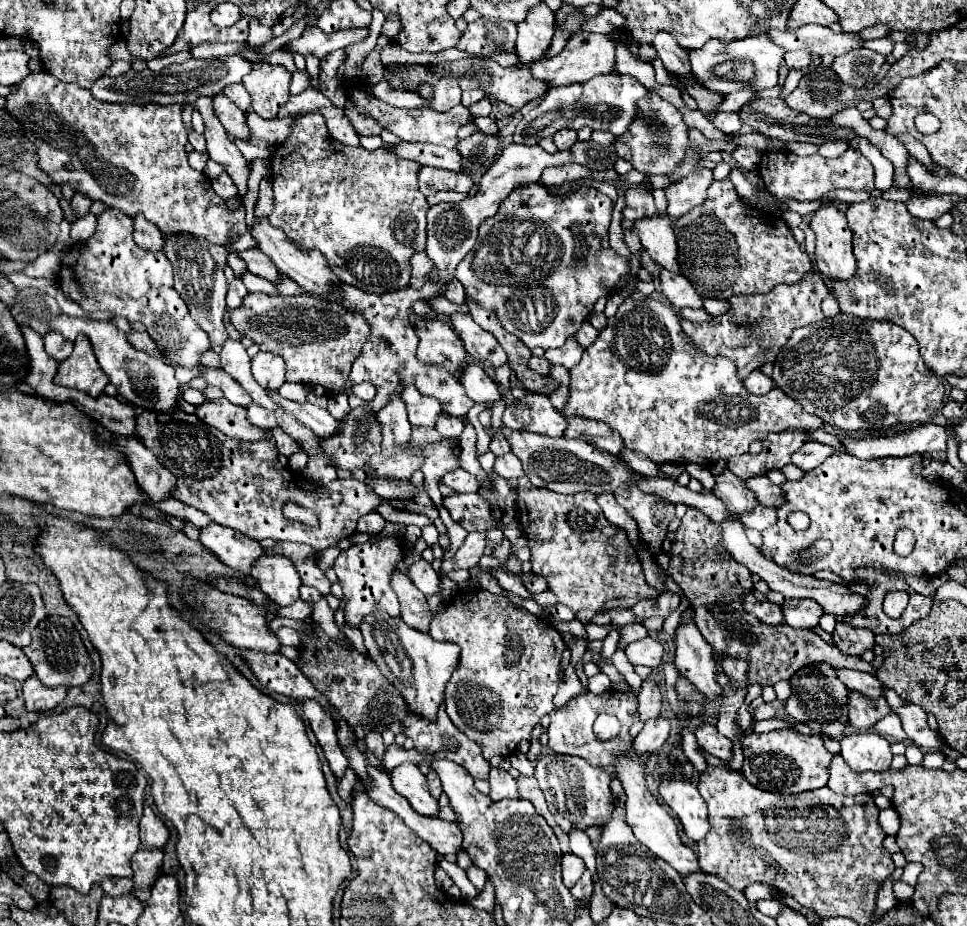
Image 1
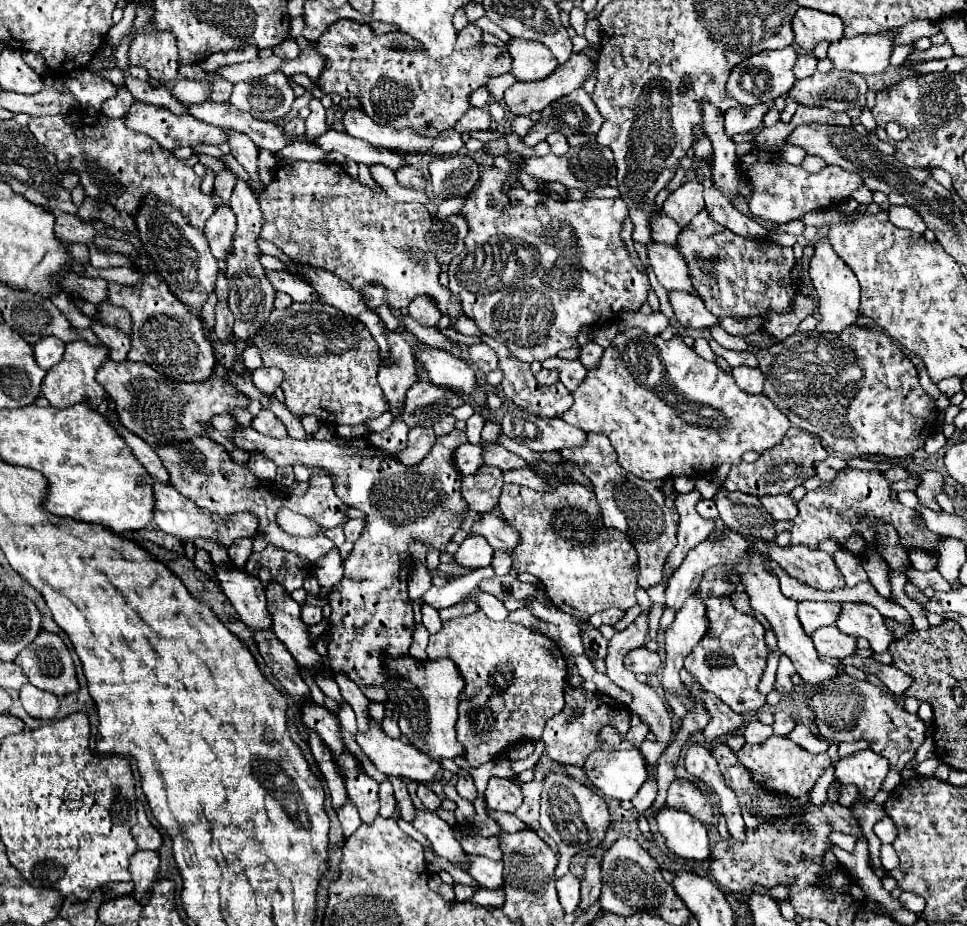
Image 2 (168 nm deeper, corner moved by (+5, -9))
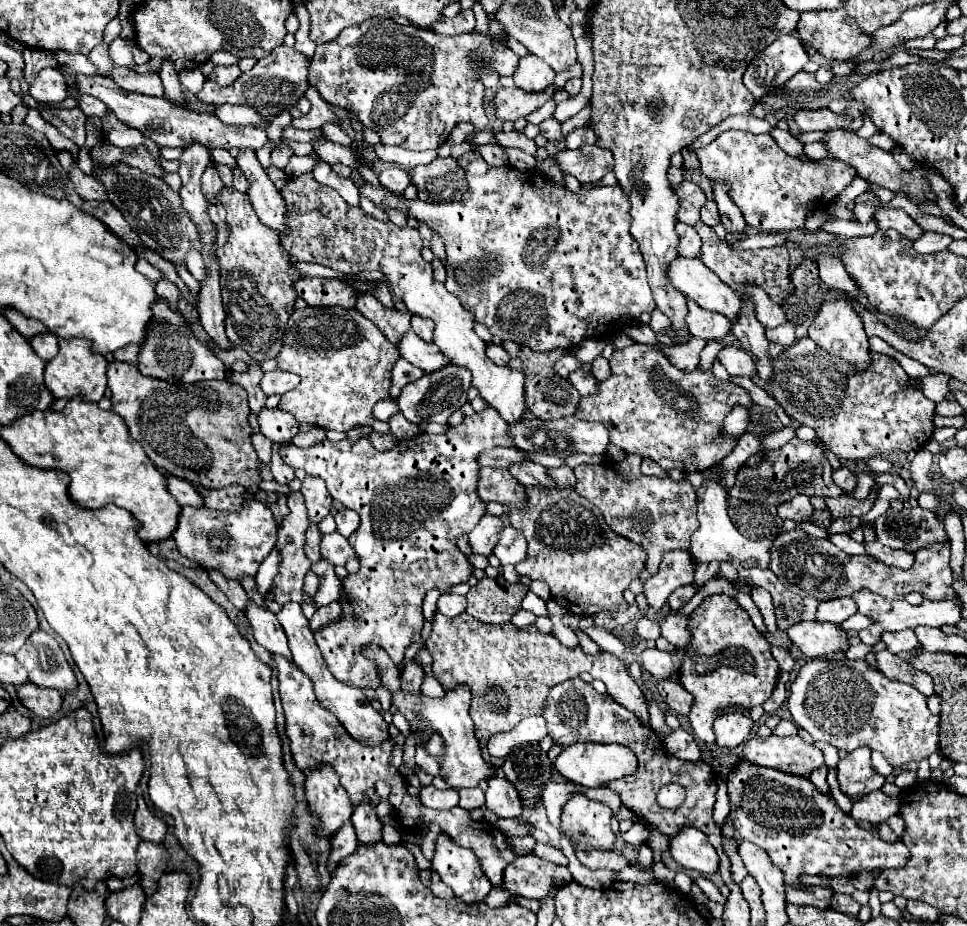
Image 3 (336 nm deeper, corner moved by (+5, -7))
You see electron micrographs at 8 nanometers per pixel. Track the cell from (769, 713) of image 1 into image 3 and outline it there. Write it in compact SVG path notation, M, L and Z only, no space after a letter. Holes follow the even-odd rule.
M782 718L780 724L774 728L776 736L796 736L796 732L798 732L798 726L792 720L786 720L786 718Z

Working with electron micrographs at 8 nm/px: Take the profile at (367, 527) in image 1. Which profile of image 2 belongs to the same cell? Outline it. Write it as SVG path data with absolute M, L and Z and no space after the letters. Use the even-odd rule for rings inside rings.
M348 520L348 522L344 524L346 540L348 540L348 542L356 542L358 536L362 534L362 528L364 528L364 520Z

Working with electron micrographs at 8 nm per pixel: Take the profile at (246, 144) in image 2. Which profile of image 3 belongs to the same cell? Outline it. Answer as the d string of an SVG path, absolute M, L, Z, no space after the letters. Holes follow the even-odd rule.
M242 148L238 152L236 162L250 184L248 196L250 196L250 202L252 202L254 212L258 214L260 222L264 222L266 226L270 226L278 232L284 232L284 228L286 228L284 198L280 196L278 188L268 178L266 170L260 166L260 162L256 158L256 150Z

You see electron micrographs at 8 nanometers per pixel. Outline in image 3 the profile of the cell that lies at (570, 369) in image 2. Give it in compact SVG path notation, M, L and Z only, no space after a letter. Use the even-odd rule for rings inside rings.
M582 368L574 370L574 372L568 376L568 382L580 392L580 396L590 396L590 394L596 392L596 378L594 378L590 372L582 370Z

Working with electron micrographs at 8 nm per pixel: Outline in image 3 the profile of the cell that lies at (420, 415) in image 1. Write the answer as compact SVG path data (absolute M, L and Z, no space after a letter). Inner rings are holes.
M448 366L448 368L440 368L440 372L424 374L422 378L418 378L402 388L402 394L398 398L398 408L402 410L402 414L408 422L444 424L448 420L448 416L466 402L470 380L472 380L472 376L470 376L468 368L464 368L464 366Z

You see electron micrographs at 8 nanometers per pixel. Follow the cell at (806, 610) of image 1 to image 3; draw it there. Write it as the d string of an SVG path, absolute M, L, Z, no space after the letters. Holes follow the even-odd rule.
M834 598L834 600L820 602L818 612L816 612L816 620L818 622L842 624L852 614L856 614L854 600L850 600L850 598Z

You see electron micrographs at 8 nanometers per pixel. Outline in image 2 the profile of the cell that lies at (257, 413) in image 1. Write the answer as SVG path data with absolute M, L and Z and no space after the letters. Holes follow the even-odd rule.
M260 410L260 414L252 420L252 428L258 430L264 436L272 436L272 438L284 438L286 426L270 412L270 410Z

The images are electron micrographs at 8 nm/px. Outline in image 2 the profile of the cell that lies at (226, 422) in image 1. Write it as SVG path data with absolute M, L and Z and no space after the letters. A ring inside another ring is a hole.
M240 426L240 430L234 432L234 444L252 452L260 450L266 458L276 462L276 466L312 466L312 468L322 468L330 474L334 482L336 496L344 500L346 506L358 508L366 514L366 526L362 536L354 542L354 550L350 556L344 560L344 578L338 582L336 592L340 598L334 598L334 592L330 594L328 602L332 608L332 614L328 618L328 634L330 640L326 644L326 652L330 658L330 670L332 672L342 672L350 680L354 680L364 696L370 702L386 702L386 670L388 670L388 660L398 660L408 656L408 646L412 644L412 634L416 630L414 622L414 612L412 612L412 602L408 598L406 582L412 566L412 556L410 556L410 544L420 540L426 548L436 548L438 552L444 552L444 548L452 542L452 536L460 530L460 524L464 520L464 514L468 512L468 504L464 504L462 490L460 490L460 480L462 476L456 470L452 454L456 452L456 446L462 446L466 442L466 432L452 430L446 436L440 436L430 454L414 466L404 466L394 454L386 454L370 446L368 440L364 438L332 438L332 440L294 440L290 436L286 438L268 438L264 434L258 434L252 428Z

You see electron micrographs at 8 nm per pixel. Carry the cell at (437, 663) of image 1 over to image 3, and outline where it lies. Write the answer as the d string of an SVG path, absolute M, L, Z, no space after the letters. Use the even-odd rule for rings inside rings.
M466 684L446 690L442 698L426 696L422 690L416 694L394 692L392 704L410 722L410 732L416 740L416 764L424 772L446 776L446 782L452 788L476 788L480 780L488 780L492 776L490 764L482 758L480 744L474 736L474 724L468 716L470 688Z

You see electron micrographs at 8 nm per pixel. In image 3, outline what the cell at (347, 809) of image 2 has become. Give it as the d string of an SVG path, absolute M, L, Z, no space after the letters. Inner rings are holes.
M346 822L340 832L334 834L332 838L332 854L330 854L330 868L334 868L344 856L352 854L356 850L358 838L356 838L356 830L350 822Z

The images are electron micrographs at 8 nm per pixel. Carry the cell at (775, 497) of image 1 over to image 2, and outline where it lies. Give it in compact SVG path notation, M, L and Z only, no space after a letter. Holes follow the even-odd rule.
M764 496L760 500L774 520L792 520L798 514L798 506L792 496Z

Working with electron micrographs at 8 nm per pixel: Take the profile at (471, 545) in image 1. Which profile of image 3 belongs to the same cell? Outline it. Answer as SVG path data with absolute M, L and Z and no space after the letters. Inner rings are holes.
M484 516L476 528L468 534L470 536L470 548L472 554L480 554L480 556L490 556L492 548L496 546L498 540L498 532L504 526L502 518L494 518L494 516Z

